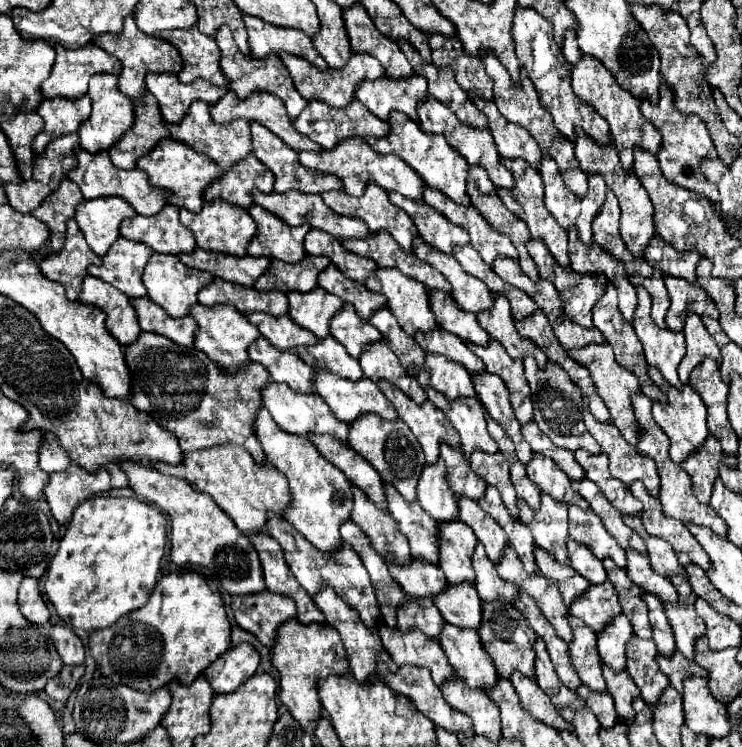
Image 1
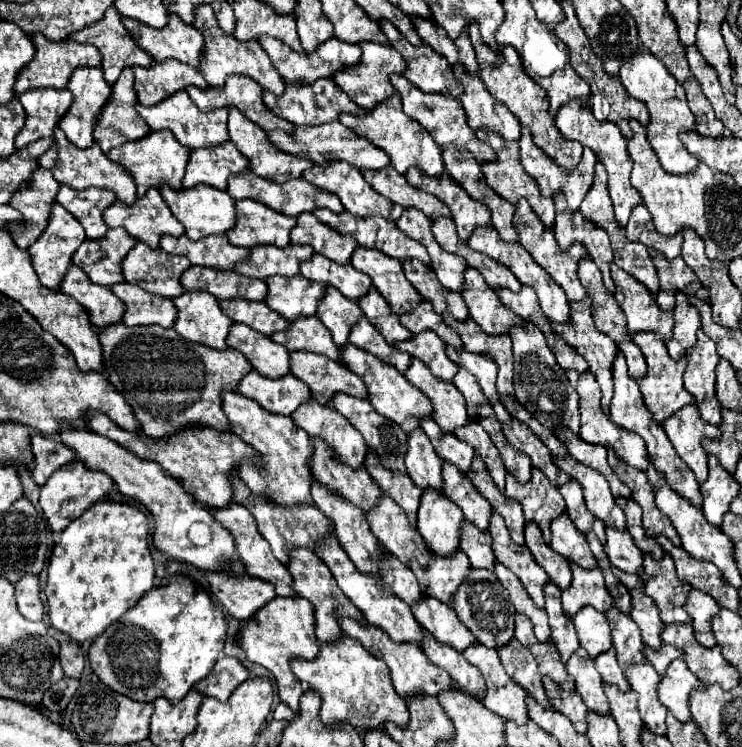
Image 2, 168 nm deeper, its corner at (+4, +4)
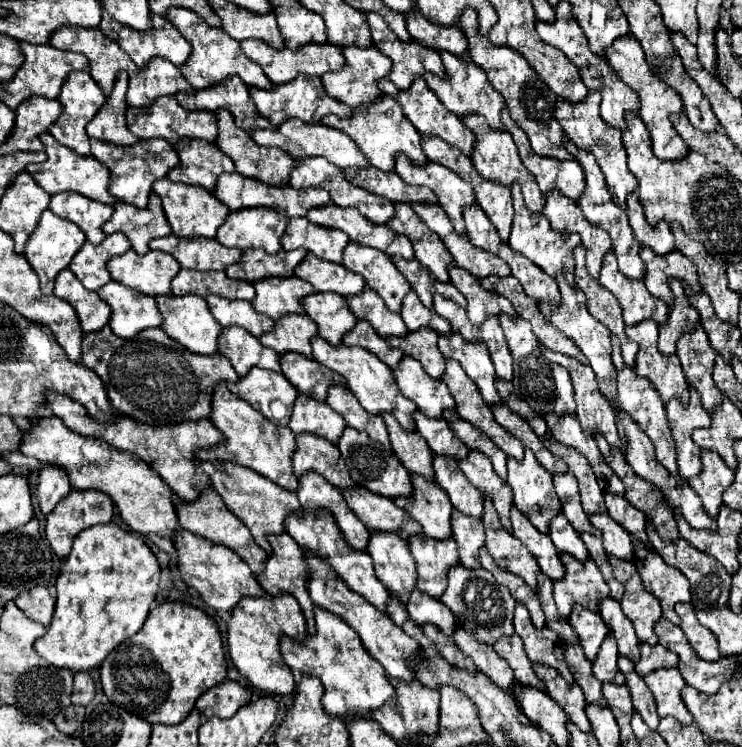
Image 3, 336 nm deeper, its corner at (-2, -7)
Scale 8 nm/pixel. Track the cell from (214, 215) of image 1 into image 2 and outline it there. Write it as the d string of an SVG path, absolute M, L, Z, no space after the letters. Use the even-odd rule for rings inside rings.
M162 185L160 193L174 217L186 227L186 237L190 237L192 241L204 239L208 235L226 235L228 229L236 225L236 201L226 191L212 189L208 185L196 185L192 189L182 189L180 193L176 193L168 185Z

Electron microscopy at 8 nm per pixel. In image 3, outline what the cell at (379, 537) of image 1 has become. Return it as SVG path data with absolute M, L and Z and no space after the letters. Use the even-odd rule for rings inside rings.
M296 434L296 450L294 450L294 476L302 476L304 472L314 470L322 474L330 484L338 488L356 486L346 470L344 460L334 444L322 440L322 436L314 434Z

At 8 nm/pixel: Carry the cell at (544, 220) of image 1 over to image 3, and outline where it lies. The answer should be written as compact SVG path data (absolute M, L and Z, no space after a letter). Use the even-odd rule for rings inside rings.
M474 114L474 116L466 116L464 124L474 132L476 136L476 142L474 142L474 152L472 152L472 164L474 168L480 172L482 178L486 180L494 180L494 182L500 182L504 186L510 186L512 182L518 182L522 186L522 196L524 196L524 202L526 206L532 210L532 212L542 212L542 206L544 206L544 198L542 198L542 192L534 180L534 176L526 170L526 166L522 164L520 156L518 156L518 150L516 150L516 144L510 136L510 132L506 130L494 130L486 124L486 120L482 120L482 116Z

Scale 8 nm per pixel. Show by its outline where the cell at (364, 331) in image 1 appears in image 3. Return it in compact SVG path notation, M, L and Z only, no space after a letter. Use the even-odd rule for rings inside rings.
M316 292L306 296L306 300L302 300L302 306L306 308L306 314L316 322L318 326L318 336L328 340L330 344L340 344L342 336L346 332L350 332L356 324L356 316L350 312L346 300L342 296L334 296L334 292Z

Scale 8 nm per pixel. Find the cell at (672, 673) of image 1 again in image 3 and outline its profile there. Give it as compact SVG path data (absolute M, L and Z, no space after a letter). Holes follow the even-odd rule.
M642 642L640 644L640 660L634 664L634 670L640 676L646 676L658 668L676 668L676 664L678 664L678 656L674 656L674 652L670 652L668 648L662 648L662 644L646 646L646 642Z

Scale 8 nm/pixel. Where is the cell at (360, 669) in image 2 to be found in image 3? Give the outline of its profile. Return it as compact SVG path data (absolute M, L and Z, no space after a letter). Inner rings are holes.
M314 606L314 616L316 632L306 634L306 640L292 640L284 634L280 636L280 654L284 662L300 674L320 678L324 686L322 706L328 714L346 720L352 716L368 716L370 710L380 708L394 696L394 688L390 686L384 668L366 652L366 648L362 648L358 634L352 632L344 620L338 620L338 616L318 606Z

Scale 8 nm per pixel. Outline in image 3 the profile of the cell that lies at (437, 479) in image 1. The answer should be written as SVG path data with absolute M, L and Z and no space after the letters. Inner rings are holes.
M382 416L388 432L390 432L390 444L394 454L400 458L400 462L404 464L404 468L410 474L420 474L424 478L434 478L434 470L432 470L432 452L430 446L426 444L426 440L422 440L422 436L418 436L418 432L406 432L396 420L394 416Z

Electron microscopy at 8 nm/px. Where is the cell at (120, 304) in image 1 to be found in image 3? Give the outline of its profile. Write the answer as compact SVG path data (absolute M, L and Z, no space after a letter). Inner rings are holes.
M68 268L66 272L58 274L58 280L54 284L54 296L66 300L76 310L82 332L96 332L110 320L108 304L96 292L86 290Z

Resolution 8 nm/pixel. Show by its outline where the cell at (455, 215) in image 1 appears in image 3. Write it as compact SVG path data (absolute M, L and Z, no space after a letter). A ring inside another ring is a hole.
M398 156L394 172L408 184L420 184L420 186L432 188L434 194L438 196L438 204L448 214L454 230L466 232L462 210L464 210L464 206L468 206L476 200L474 192L466 180L456 176L446 166L438 166L434 162L428 162L426 168L418 168L416 164L410 164L410 160L406 160L406 156Z

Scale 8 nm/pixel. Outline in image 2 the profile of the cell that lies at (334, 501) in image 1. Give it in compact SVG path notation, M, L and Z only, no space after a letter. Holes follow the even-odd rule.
M224 391L224 413L230 419L232 431L242 437L248 445L262 453L266 465L256 467L252 463L244 463L240 467L240 479L250 487L252 495L264 495L274 505L294 507L300 503L314 505L310 489L314 485L314 477L310 471L312 461L312 441L304 429L296 427L290 417L268 413L260 403L244 397L238 391Z

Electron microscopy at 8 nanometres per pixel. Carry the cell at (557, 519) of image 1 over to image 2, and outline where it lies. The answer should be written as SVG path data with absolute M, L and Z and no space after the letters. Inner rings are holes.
M532 469L532 479L524 485L508 473L506 495L522 505L526 521L536 523L542 529L544 541L548 543L552 539L550 523L564 513L564 499L560 497L558 487L550 485L548 477L540 469Z

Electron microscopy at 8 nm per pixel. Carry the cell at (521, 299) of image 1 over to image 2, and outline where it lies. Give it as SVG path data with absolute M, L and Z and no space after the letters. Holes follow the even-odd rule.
M462 243L462 249L464 249L464 259L468 261L468 267L478 269L478 271L484 275L484 279L488 281L488 285L490 285L492 289L506 287L506 289L510 289L510 291L514 291L514 293L520 293L522 283L510 273L508 267L496 263L494 259L486 257L486 255L482 255L482 253L476 253L474 249L468 249L466 243Z

